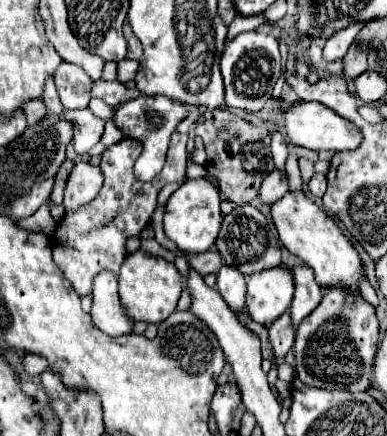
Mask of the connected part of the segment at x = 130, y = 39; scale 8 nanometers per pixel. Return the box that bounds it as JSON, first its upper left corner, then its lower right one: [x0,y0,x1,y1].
[123,25,143,60]

